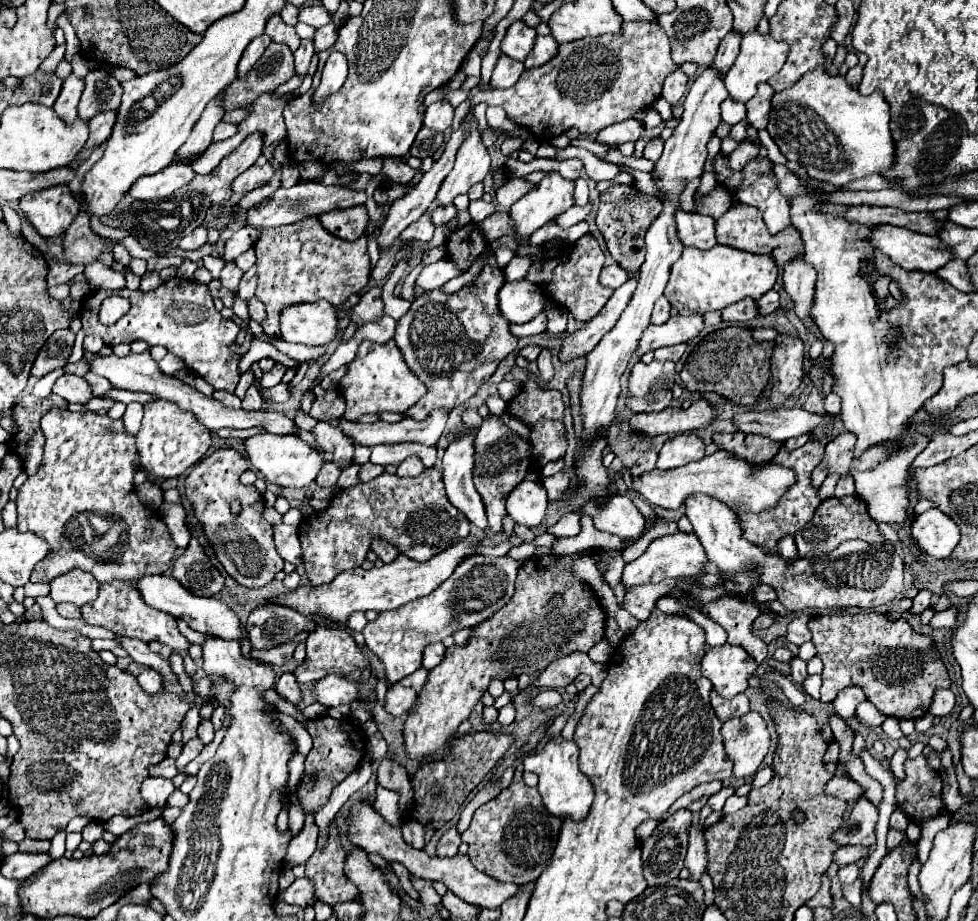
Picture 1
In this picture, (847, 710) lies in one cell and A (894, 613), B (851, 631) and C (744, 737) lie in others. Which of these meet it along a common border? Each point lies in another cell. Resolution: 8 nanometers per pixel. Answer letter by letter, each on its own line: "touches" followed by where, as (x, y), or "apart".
A: apart
B: touches (845, 688)
C: apart

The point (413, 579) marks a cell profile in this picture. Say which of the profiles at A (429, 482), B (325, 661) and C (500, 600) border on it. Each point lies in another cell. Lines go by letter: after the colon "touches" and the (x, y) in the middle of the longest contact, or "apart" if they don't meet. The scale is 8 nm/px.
A: touches (435, 554)
B: touches (335, 625)
C: touches (434, 589)

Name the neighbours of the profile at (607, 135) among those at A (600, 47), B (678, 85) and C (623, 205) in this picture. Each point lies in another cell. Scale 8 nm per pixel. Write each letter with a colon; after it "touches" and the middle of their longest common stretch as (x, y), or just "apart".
A: touches (613, 124)
B: apart
C: apart

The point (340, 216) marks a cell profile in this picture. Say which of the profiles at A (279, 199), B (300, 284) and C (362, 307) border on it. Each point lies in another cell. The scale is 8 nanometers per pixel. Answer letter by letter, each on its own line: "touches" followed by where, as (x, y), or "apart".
A: touches (340, 208)
B: touches (336, 235)
C: apart

